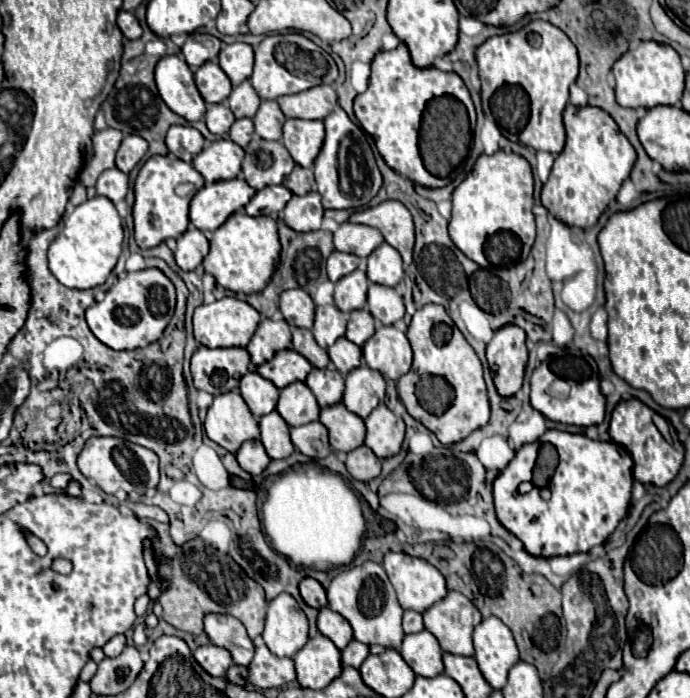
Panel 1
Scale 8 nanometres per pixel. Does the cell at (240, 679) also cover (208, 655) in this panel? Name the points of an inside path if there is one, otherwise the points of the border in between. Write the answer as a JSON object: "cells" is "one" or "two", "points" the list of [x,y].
{"cells":"two","points":[[224,677],[226,675],[226,672],[228,671],[228,668],[231,668],[233,665]]}

